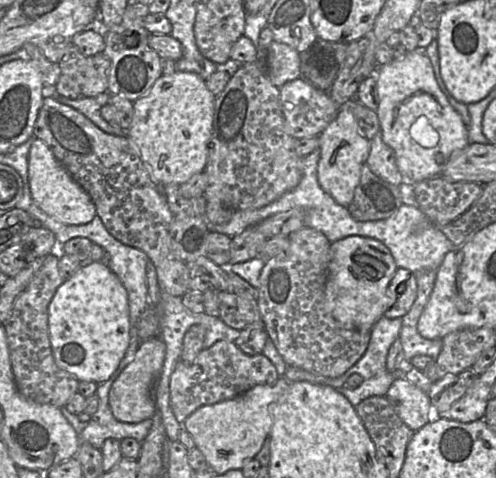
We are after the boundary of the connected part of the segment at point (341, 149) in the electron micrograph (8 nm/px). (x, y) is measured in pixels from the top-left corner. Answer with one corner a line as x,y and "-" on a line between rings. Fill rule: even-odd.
346,104
340,106
336,117
318,138
320,159
317,178
319,185
336,203
348,208
360,182
361,168
368,158
370,140
360,132
358,123

